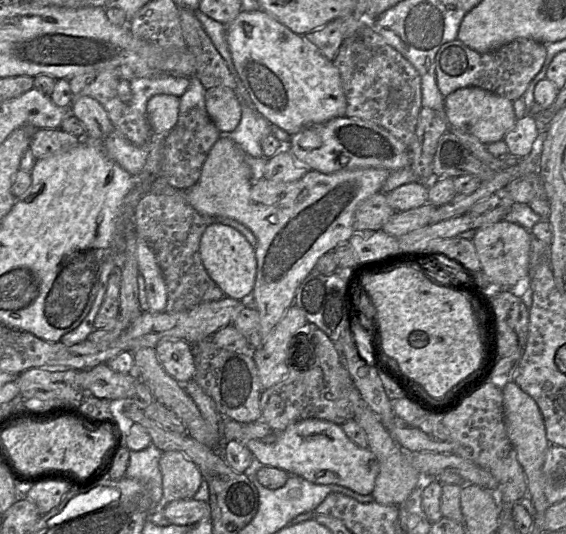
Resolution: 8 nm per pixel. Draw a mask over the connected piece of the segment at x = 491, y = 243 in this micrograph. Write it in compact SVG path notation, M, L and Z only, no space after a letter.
M500 220L476 230L473 245L476 249L481 271L502 289L516 287L521 279L527 276L530 260L531 231L526 228Z

